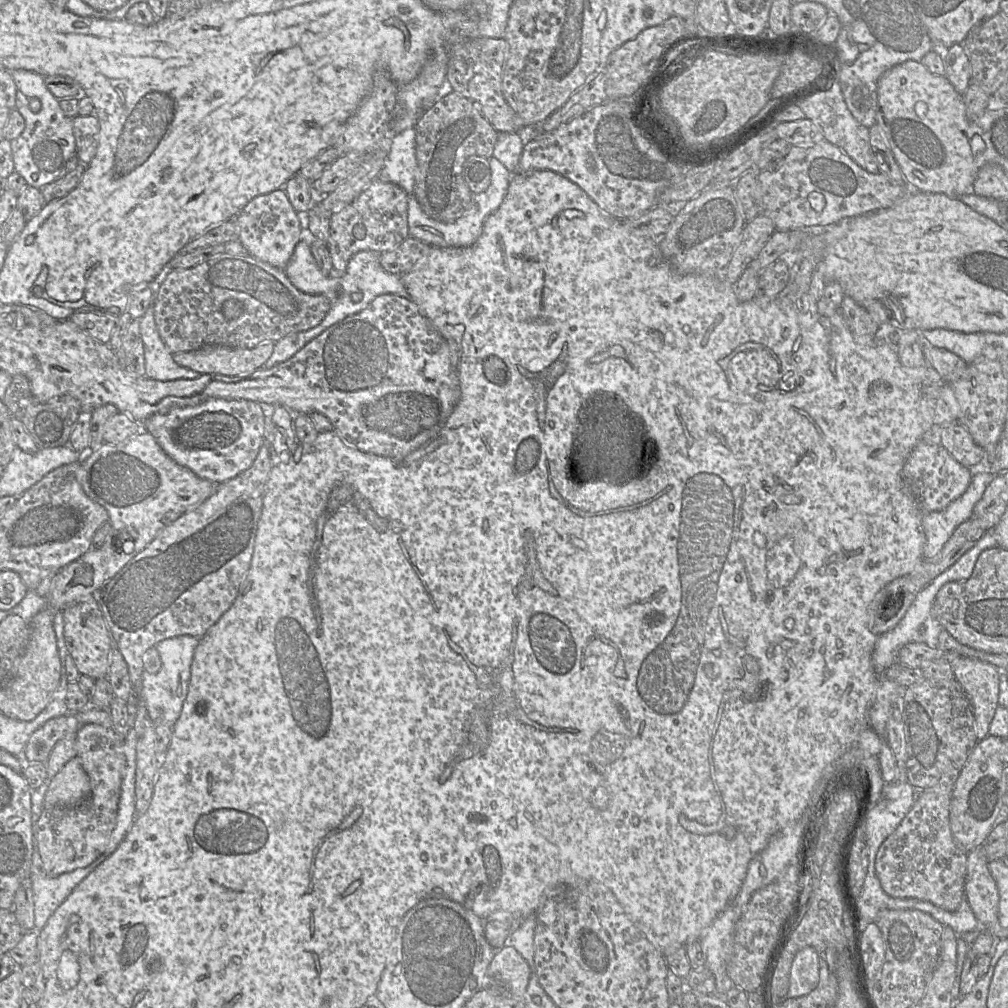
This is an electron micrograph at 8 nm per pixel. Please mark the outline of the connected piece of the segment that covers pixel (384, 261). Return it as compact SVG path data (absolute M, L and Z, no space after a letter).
M408 237L397 248L380 254L380 264L385 271L402 275L428 253L429 247L415 238Z

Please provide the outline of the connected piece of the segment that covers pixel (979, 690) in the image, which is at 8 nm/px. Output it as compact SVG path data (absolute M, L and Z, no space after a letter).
M959 655L950 661L953 672L957 681L962 686L965 694L967 695L974 719L975 719L975 731L978 741L984 739L987 735L989 735L989 727L994 717L996 708L998 705L999 698L999 677L1001 672L996 666L983 662L979 659L966 657Z

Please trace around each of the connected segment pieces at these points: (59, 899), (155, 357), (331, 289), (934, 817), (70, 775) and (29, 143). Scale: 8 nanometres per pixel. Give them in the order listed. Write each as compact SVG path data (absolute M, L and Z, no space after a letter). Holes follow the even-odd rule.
M37 833L34 834L34 855L32 857L33 874L31 874L35 930L41 930L56 909L70 896L73 890L101 863L103 863L117 848L108 854L102 854L93 863L84 868L58 876L45 873L40 857Z
M153 304L140 319L140 334L144 344L145 377L159 381L197 379L200 373L178 365L162 340L155 322Z
M300 241L284 269L290 282L306 294L324 294L331 300L343 297L343 289L339 280L325 276L318 268L308 244Z
M944 791L919 792L912 808L895 831L881 844L875 861L876 875L893 898L915 898L950 912L965 898L968 851L954 839L950 828L950 797Z
M78 757L68 761L52 778L44 797L44 807L74 806L90 793L89 777Z
M24 69L12 70L10 73L17 88L15 108L25 120L23 132L11 141L14 171L20 174L28 185L42 189L58 177L64 177L67 161L72 155L76 155L73 118L64 114L59 100L46 87L44 76ZM31 97L37 97L42 103L38 113L33 113L29 107L28 98Z

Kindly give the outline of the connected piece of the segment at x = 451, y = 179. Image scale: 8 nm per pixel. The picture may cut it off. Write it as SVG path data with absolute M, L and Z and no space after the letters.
M444 91L436 103L422 114L414 128L418 164L414 196L429 218L443 223L452 223L463 215L472 197L472 192L463 177L465 161L470 156L487 159L492 157L498 131L482 115L471 99L454 91Z

